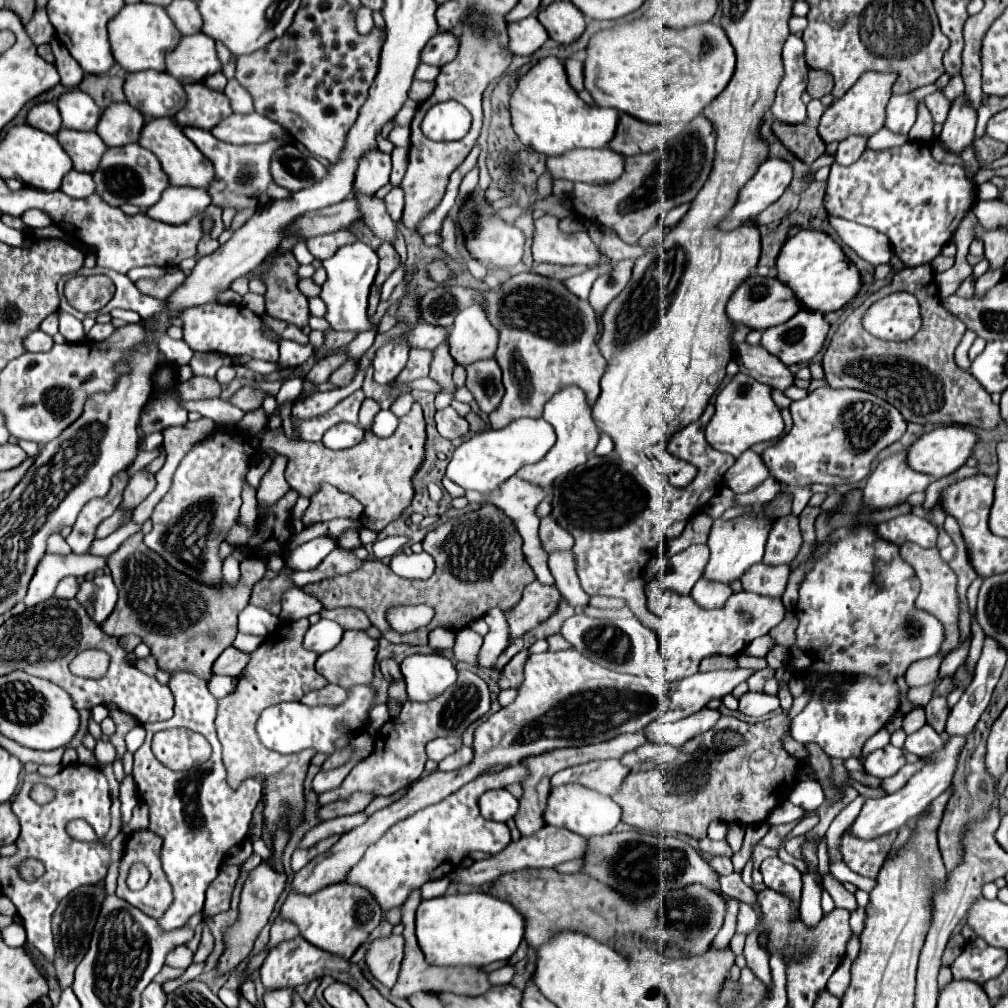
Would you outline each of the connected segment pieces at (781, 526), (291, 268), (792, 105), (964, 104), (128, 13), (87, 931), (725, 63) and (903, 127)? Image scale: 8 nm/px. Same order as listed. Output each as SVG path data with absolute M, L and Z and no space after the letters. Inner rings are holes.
M792 515L780 517L768 535L764 563L766 565L782 565L792 563L802 547L802 537L798 529L798 519Z
M274 249L266 261L270 261L268 271L258 275L258 279L266 285L266 313L298 327L306 325L310 317L308 299L298 289L296 271L300 265L296 263L292 251L278 253Z
M790 35L782 51L784 77L778 85L776 99L772 103L772 115L788 125L806 121L806 105L802 103L802 93L808 83L808 65L804 61L804 41L796 35Z
M962 93L952 101L952 109L940 133L940 145L946 151L954 151L960 155L962 149L974 141L974 127L976 127L976 111L968 107L968 99L964 99Z
M134 3L134 5L124 5L124 11L108 23L108 41L112 47L112 55L116 63L128 71L164 71L164 57L170 53L178 41L180 41L180 31L174 27L172 19L168 19L164 7L158 5L148 5L148 3Z
M84 885L78 887L76 891L72 891L72 895L68 895L58 909L52 915L52 935L56 939L56 959L54 959L54 969L56 969L56 977L60 983L60 989L70 987L74 981L74 971L78 967L78 963L82 961L82 957L88 951L90 945L90 937L94 931L94 923L98 919L100 913L100 905L104 901L104 887L98 885Z
M656 17L634 19L592 35L586 47L584 61L584 87L596 101L596 105L612 107L648 123L688 123L702 113L706 105L718 97L732 79L736 55L732 43L728 43L724 29L708 23L698 23L686 29L670 29Z
M910 93L892 95L886 109L886 127L894 133L908 133L916 121L916 105L920 101Z

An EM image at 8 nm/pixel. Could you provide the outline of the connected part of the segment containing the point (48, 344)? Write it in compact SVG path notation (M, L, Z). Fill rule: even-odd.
M34 331L24 339L24 345L28 351L50 351L54 345L54 339L42 331Z

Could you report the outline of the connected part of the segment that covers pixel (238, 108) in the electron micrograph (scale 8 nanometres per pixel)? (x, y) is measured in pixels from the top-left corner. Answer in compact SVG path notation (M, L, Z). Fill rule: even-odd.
M236 79L228 81L228 85L226 85L226 89L224 89L224 95L228 95L234 113L248 113L248 111L254 111L250 93L248 93Z

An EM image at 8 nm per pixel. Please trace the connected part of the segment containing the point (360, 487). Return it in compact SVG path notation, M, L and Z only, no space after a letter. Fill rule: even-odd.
M418 403L412 405L410 413L400 417L398 429L394 435L380 439L374 433L366 433L364 439L352 447L342 451L326 449L322 443L310 443L300 439L286 439L284 429L264 429L260 435L256 435L258 449L272 449L276 453L288 455L288 467L286 467L286 481L292 489L296 489L304 497L312 497L320 483L332 483L340 491L352 495L364 505L364 525L372 531L382 531L388 523L398 519L402 511L408 507L408 503L414 497L412 487L412 475L424 461L424 417L422 407Z

